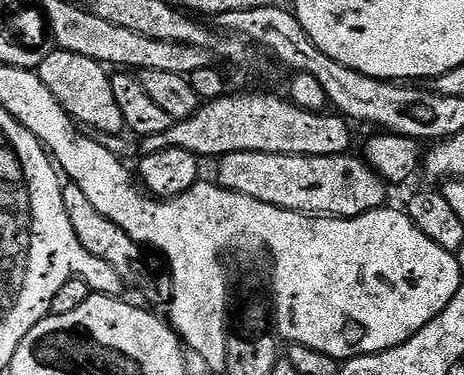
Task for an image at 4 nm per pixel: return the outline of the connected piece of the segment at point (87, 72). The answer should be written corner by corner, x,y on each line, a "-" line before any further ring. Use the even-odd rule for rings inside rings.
53,49
46,54
44,61
35,70
43,85
51,89
51,97
59,101
59,105
74,123
82,128
90,127
85,128
90,132
98,131
93,132
98,136
117,135
125,131
123,112
119,110
115,93
111,89
110,72
102,63
91,61
91,57
82,57
80,53

